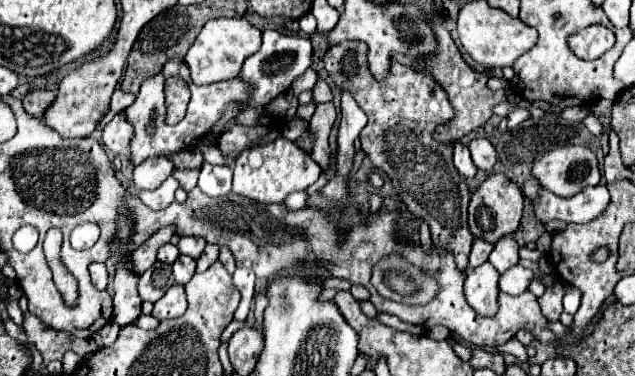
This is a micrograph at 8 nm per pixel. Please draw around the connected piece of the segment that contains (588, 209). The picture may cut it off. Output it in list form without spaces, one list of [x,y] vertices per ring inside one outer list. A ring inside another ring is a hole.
[[[604,184],[586,186],[580,194],[572,198],[560,198],[554,196],[550,190],[540,188],[538,198],[532,202],[532,208],[534,208],[534,218],[540,224],[546,224],[550,220],[584,224],[600,216],[606,210],[608,202],[610,194]]]

